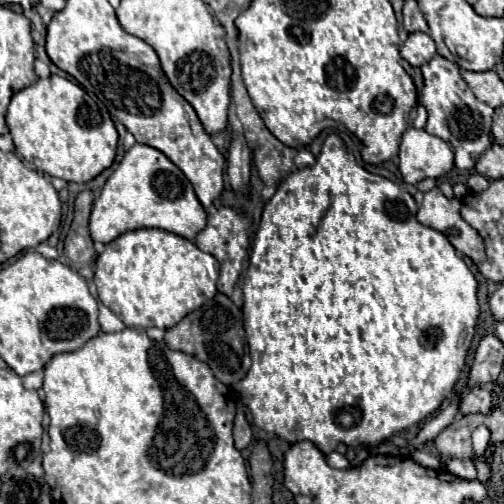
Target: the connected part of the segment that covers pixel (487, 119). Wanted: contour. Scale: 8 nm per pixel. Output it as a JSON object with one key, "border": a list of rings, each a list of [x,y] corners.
{"border":[[[434,54],[434,58],[422,66],[422,76],[424,76],[422,104],[428,110],[426,132],[440,136],[448,144],[452,144],[454,156],[456,156],[454,158],[456,168],[460,170],[474,168],[480,154],[490,146],[490,128],[492,128],[494,108],[480,102],[464,82],[460,74],[460,66],[456,62],[442,58],[440,54]]]}

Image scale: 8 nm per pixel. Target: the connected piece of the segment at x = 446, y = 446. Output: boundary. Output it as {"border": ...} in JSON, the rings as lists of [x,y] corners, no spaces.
{"border":[[[472,414],[472,416],[460,416],[458,420],[454,420],[446,430],[442,430],[436,438],[434,438],[434,446],[438,450],[438,454],[444,460],[450,458],[458,458],[458,460],[472,460],[474,458],[474,450],[472,450],[472,442],[470,442],[470,434],[484,424],[484,416],[482,414]]]}

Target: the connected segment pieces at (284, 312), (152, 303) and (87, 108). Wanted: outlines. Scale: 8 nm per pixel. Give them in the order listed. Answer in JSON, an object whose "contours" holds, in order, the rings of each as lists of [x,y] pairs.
{"contours":[[[[330,134],[324,140],[314,166],[296,170],[278,184],[276,194],[262,212],[262,220],[252,244],[252,256],[250,256],[252,268],[248,266],[246,280],[242,286],[244,292],[242,316],[244,316],[244,330],[246,330],[252,366],[246,378],[236,384],[236,394],[250,408],[256,426],[284,438],[290,444],[310,440],[324,454],[334,452],[334,448],[340,442],[344,442],[346,446],[362,446],[362,444],[370,446],[372,454],[402,456],[400,450],[390,442],[390,438],[396,432],[406,430],[418,424],[420,420],[432,416],[446,400],[446,396],[454,390],[456,382],[460,380],[462,368],[466,364],[466,354],[470,350],[476,332],[476,322],[480,316],[480,304],[476,298],[478,282],[472,270],[466,266],[466,262],[456,254],[450,240],[442,232],[422,226],[416,220],[416,212],[418,206],[406,190],[400,190],[388,178],[382,178],[358,166],[353,154],[347,149],[342,138],[336,134]]],[[[140,228],[126,232],[106,244],[106,250],[96,258],[94,284],[98,290],[100,302],[110,308],[128,328],[172,328],[188,312],[200,308],[206,300],[216,296],[218,282],[218,262],[212,254],[202,252],[194,242],[166,230],[158,228]]],[[[52,74],[46,80],[38,80],[32,86],[16,92],[12,96],[12,102],[10,102],[8,112],[6,112],[6,124],[10,128],[10,134],[14,134],[16,152],[26,162],[36,166],[36,170],[40,170],[48,176],[64,178],[66,182],[90,182],[90,180],[94,180],[102,170],[112,166],[114,156],[116,156],[118,132],[116,132],[112,118],[104,120],[100,110],[98,110],[98,104],[78,84],[74,84],[68,78],[56,76],[56,74]]]]}

